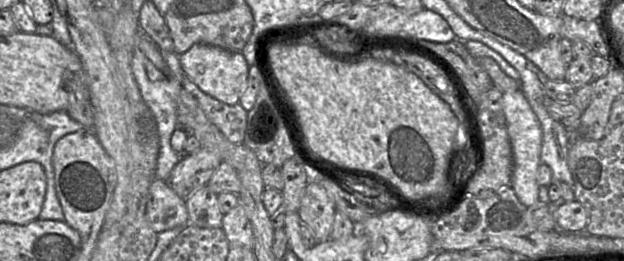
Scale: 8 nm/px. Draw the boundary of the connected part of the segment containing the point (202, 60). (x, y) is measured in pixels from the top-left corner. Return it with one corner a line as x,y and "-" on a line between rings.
195,44
179,55
188,78
204,93
227,105
235,105
247,88
249,65
241,52
231,52
207,44

